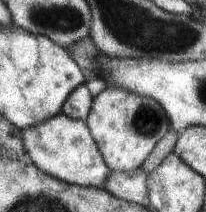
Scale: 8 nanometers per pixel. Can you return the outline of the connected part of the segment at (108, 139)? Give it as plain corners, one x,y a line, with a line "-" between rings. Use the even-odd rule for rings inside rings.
107,85
93,99
86,120
96,143
99,144
104,163
107,163
113,172
131,172
140,168
156,147
156,143
171,128
164,106
154,101
152,97
142,97
124,87
114,87
114,85

